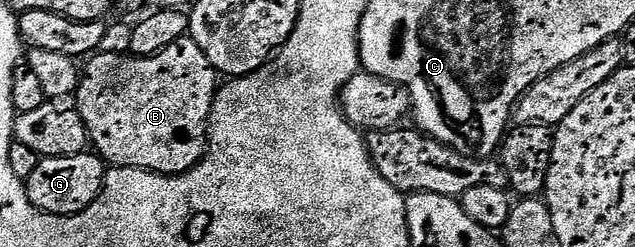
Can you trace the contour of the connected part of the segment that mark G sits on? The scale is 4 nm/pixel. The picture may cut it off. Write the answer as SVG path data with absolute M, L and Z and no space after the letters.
M97 154L52 155L37 160L38 164L25 176L26 192L41 211L49 215L78 215L98 199L106 182L107 164Z

